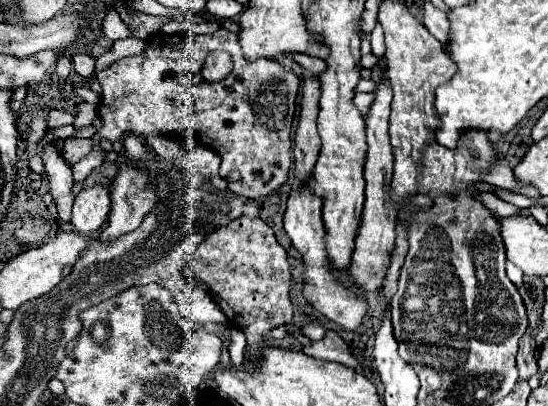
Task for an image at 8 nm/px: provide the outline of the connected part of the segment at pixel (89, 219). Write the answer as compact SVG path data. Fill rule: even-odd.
M90 185L75 196L71 223L82 234L98 231L110 213L110 191L102 185Z

